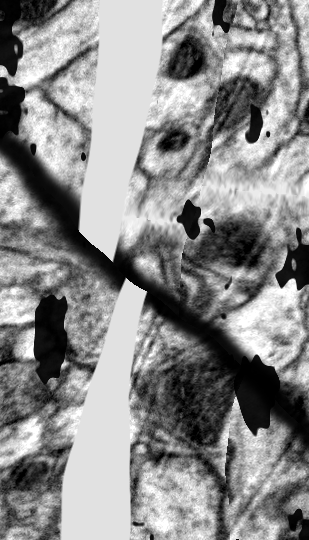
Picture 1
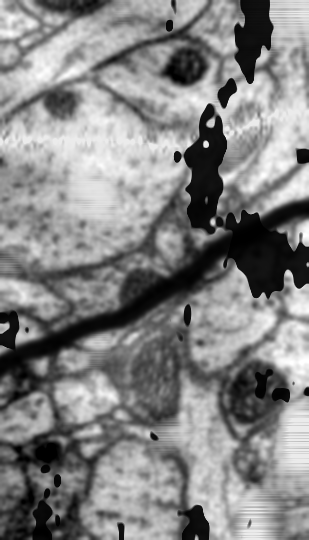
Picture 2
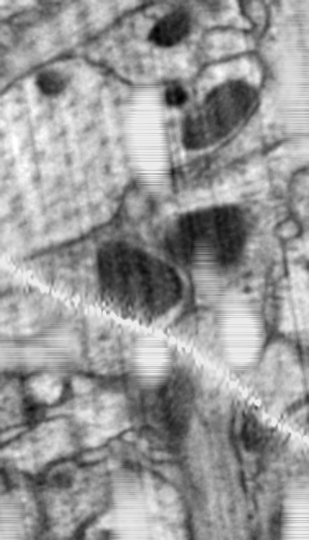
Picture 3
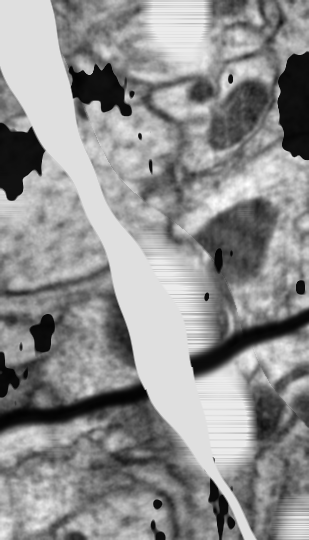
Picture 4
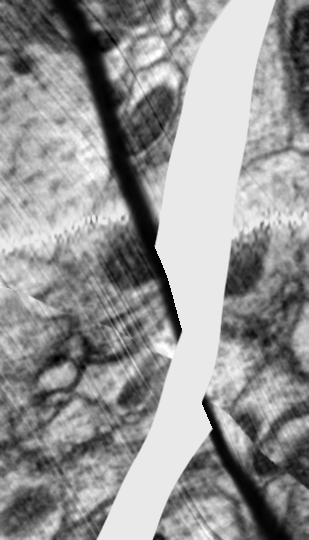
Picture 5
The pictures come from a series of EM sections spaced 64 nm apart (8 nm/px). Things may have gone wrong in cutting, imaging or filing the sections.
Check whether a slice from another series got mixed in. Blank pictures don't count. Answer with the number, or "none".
none

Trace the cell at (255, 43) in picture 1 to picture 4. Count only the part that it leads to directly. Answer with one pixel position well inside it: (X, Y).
(239, 41)

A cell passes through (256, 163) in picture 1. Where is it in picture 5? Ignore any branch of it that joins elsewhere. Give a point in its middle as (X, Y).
(261, 70)

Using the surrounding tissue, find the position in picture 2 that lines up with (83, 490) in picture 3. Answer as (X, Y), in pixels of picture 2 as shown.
(75, 467)

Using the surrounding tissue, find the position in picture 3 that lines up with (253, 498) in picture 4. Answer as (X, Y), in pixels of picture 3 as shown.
(256, 510)

